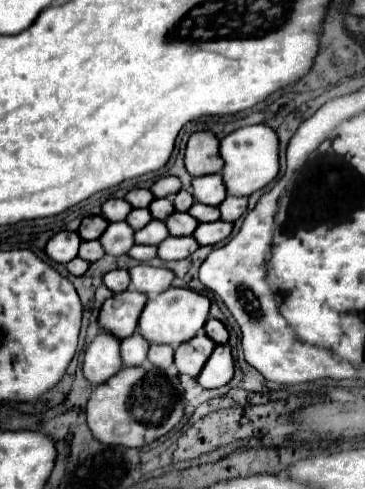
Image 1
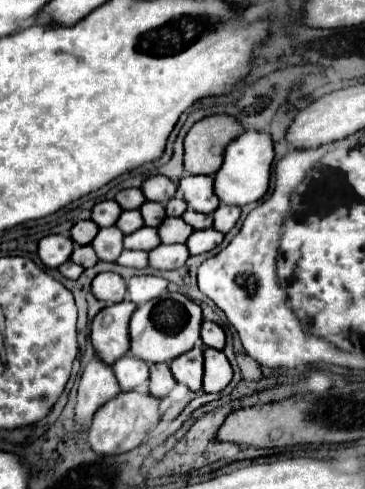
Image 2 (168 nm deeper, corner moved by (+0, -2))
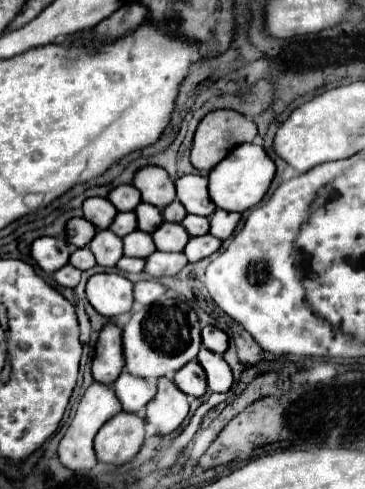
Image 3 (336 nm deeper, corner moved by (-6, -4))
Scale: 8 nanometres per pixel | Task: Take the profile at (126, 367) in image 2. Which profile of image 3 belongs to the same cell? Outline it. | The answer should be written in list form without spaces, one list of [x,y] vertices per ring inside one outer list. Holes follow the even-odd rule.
[[[123,371],[117,377],[117,381],[113,383],[113,389],[123,405],[123,411],[141,413],[145,409],[147,401],[151,401],[151,397],[157,393],[157,381],[135,377],[135,375]]]

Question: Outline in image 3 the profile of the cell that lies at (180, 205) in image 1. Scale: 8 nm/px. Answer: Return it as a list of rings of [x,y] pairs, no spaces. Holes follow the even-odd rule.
[[[173,201],[171,205],[167,205],[167,207],[163,209],[163,217],[165,217],[165,221],[181,223],[181,221],[185,219],[185,215],[187,215],[187,211],[185,211],[185,207],[183,207],[179,201]]]

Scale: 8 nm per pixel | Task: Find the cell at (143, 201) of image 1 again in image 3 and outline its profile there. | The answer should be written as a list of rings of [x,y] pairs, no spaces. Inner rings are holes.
[[[119,185],[109,193],[109,201],[117,205],[119,211],[133,211],[141,203],[141,193],[133,185]]]

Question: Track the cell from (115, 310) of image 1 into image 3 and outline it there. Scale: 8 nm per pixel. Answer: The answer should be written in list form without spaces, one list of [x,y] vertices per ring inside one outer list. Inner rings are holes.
[[[107,323],[99,333],[99,341],[93,357],[93,377],[95,381],[107,381],[111,385],[115,377],[119,377],[123,369],[123,343],[121,343],[121,327],[115,323]]]

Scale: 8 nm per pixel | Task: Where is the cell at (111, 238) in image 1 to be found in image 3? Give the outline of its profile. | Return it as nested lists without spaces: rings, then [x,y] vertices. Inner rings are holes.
[[[99,229],[93,241],[89,243],[89,249],[97,259],[97,265],[115,267],[117,261],[123,257],[123,239],[111,229]]]

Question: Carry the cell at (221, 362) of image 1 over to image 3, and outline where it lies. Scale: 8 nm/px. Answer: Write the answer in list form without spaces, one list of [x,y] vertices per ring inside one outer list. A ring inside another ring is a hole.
[[[203,347],[197,355],[197,361],[205,369],[207,383],[213,393],[227,393],[231,389],[233,373],[231,373],[231,367],[227,365],[227,361],[219,353],[213,353]]]

